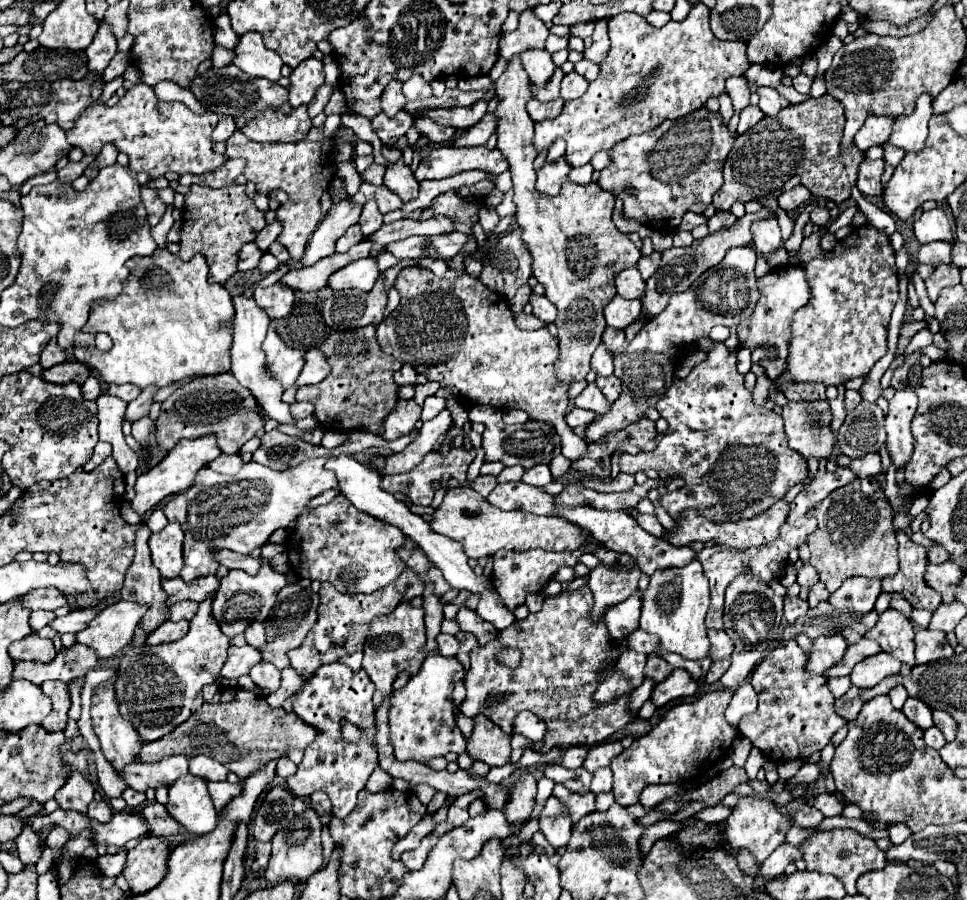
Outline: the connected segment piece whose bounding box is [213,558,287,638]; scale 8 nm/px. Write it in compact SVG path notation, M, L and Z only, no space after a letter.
M261 558L261 572L255 576L249 576L243 570L229 570L229 574L221 580L221 586L213 600L213 616L221 624L221 630L225 636L233 638L237 634L243 634L249 622L253 620L265 620L269 610L275 606L277 592L287 584L285 574L277 572L267 558Z

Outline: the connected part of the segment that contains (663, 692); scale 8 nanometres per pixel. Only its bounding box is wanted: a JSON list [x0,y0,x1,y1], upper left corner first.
[651,668,699,706]

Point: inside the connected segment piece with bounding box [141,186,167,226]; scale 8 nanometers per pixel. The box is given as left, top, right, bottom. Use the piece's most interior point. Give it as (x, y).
(155, 208)

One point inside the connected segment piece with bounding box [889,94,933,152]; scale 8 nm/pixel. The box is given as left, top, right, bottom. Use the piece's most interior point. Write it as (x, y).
(909, 132)

